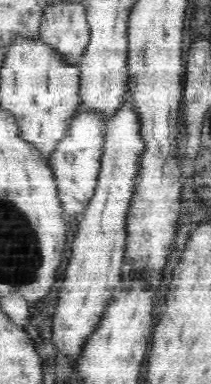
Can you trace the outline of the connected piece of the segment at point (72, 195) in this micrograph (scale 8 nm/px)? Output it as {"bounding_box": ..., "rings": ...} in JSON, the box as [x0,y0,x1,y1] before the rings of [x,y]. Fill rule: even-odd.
{"bounding_box":[50,111,105,221],"rings":[[[80,111],[77,113],[77,117],[73,119],[72,135],[62,141],[58,146],[58,151],[54,153],[53,163],[50,166],[54,175],[57,176],[62,208],[64,208],[68,219],[71,219],[72,216],[76,217],[78,221],[92,195],[94,195],[105,142],[102,135],[102,118]]]}

